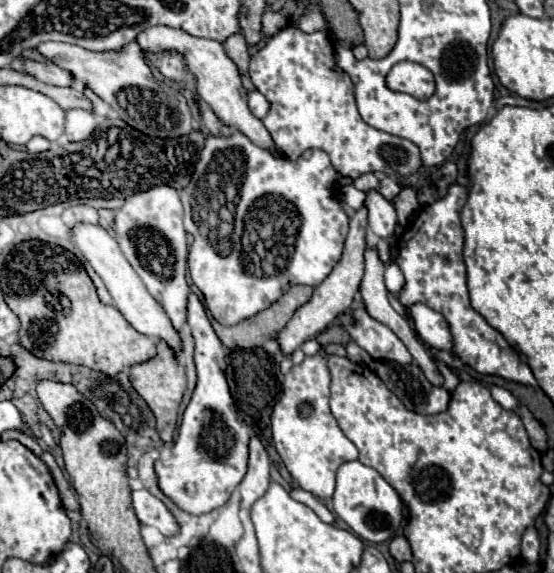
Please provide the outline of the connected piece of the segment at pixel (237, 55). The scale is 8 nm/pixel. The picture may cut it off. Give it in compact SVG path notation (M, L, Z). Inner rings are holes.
M236 33L234 37L228 37L226 43L224 43L224 49L228 53L228 57L238 65L238 71L242 75L242 83L248 91L256 89L254 83L250 81L250 75L248 75L248 61L250 61L250 53L248 53L248 45L242 37L242 33Z

